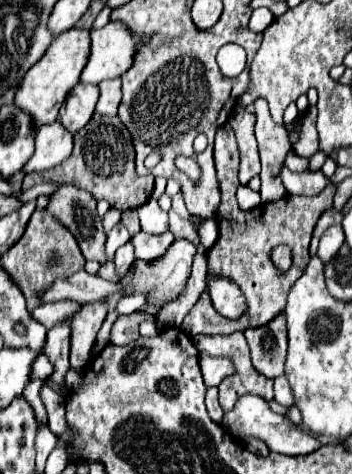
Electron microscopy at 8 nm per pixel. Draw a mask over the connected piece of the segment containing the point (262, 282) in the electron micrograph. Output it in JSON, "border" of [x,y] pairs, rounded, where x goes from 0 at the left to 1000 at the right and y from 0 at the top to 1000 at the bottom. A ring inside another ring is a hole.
{"border":[[[645,259],[628,264],[611,285],[611,357],[616,357],[622,399],[628,399],[628,432],[616,449],[622,504],[605,517],[605,525],[588,534],[594,580],[622,576],[668,593],[707,635],[707,656],[696,656],[696,669],[685,669],[685,677],[651,677],[605,652],[594,622],[582,614],[514,681],[514,694],[548,711],[565,703],[656,707],[668,698],[724,694],[724,690],[759,686],[764,677],[776,677],[776,669],[810,656],[821,610],[838,601],[838,593],[855,584],[855,576],[878,555],[878,508],[884,508],[895,470],[912,458],[912,449],[946,432],[946,407],[952,407],[952,390],[929,390],[895,416],[804,416],[753,437],[741,432],[730,441],[713,441],[707,449],[673,441],[668,403],[679,395],[679,378],[673,378],[679,314],[668,302],[662,272]],[[787,517],[821,517],[832,530],[832,568],[821,568],[810,584],[787,584],[787,572],[776,568],[776,559],[764,559],[764,534]]]}

